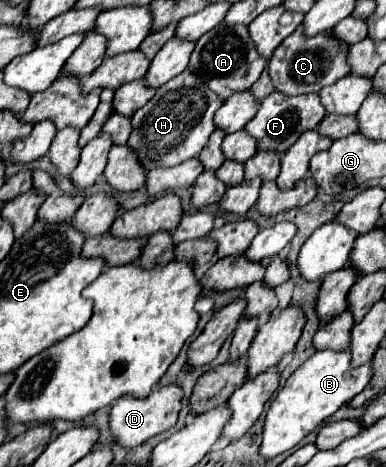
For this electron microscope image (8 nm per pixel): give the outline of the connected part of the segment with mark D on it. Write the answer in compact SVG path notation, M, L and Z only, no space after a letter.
M165 385L161 389L155 389L149 397L145 399L135 399L135 397L121 397L111 413L109 413L109 425L113 429L113 435L123 447L137 447L149 437L171 429L177 423L179 411L181 411L181 399L183 399L183 389L179 385Z

